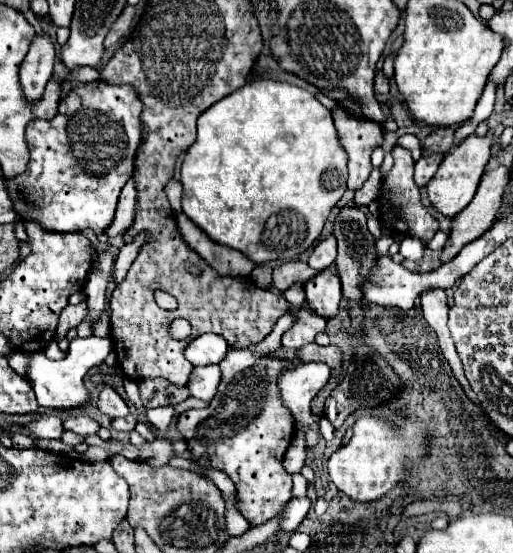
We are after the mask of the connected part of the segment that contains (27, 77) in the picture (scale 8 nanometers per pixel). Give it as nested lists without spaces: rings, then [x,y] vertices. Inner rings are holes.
[[[41,31],[35,35],[19,71],[23,93],[29,101],[37,101],[43,95],[45,83],[53,75],[53,63],[55,63],[53,41],[49,33]]]

